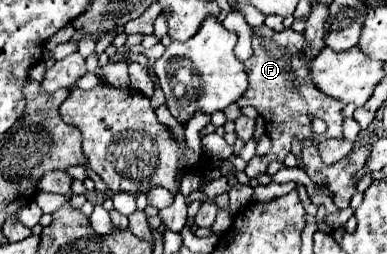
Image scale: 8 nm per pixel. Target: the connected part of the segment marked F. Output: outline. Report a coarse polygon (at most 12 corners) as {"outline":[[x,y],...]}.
{"outline":[[252,28],[250,84],[256,108],[272,140],[246,174],[284,162],[294,140],[342,138],[344,104],[316,90],[304,34]]}

